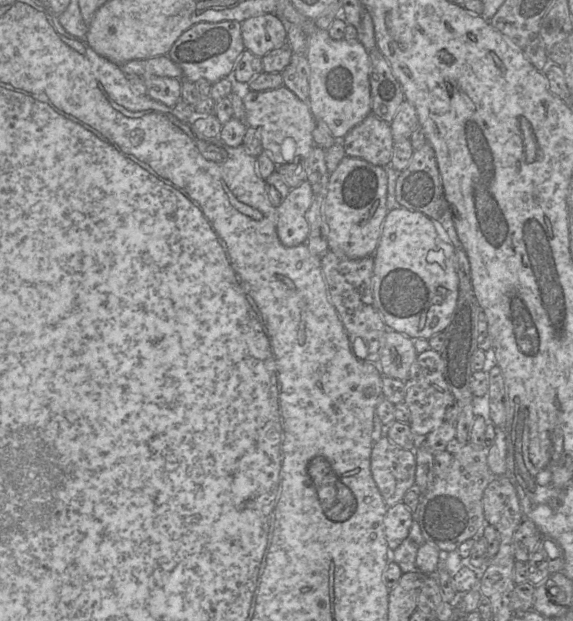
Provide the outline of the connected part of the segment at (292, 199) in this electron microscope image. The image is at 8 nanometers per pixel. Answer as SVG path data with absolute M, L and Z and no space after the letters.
M308 180L291 188L277 208L276 230L280 242L286 247L306 244L309 225L306 212L312 203L313 192Z

